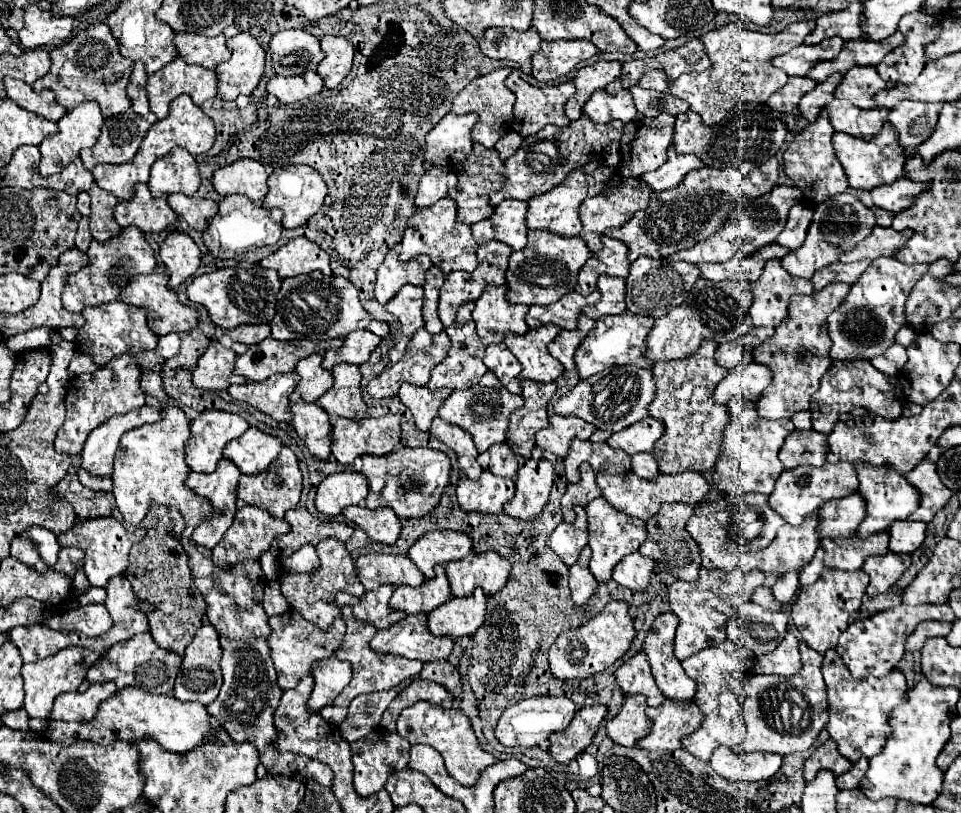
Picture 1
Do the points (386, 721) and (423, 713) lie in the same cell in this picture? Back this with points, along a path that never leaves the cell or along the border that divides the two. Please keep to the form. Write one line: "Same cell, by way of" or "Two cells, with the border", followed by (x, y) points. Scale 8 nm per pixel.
Two cells, with the border (396, 732), (396, 722), (403, 709), (411, 707), (411, 705), (417, 704), (419, 701), (428, 701), (430, 704), (451, 709)

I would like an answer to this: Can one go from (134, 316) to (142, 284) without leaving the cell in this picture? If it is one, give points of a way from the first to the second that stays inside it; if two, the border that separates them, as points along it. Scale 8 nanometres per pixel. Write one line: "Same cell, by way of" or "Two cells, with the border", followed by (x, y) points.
Two cells, with the border (120, 300), (127, 305), (142, 307), (147, 314), (149, 329), (159, 337)

